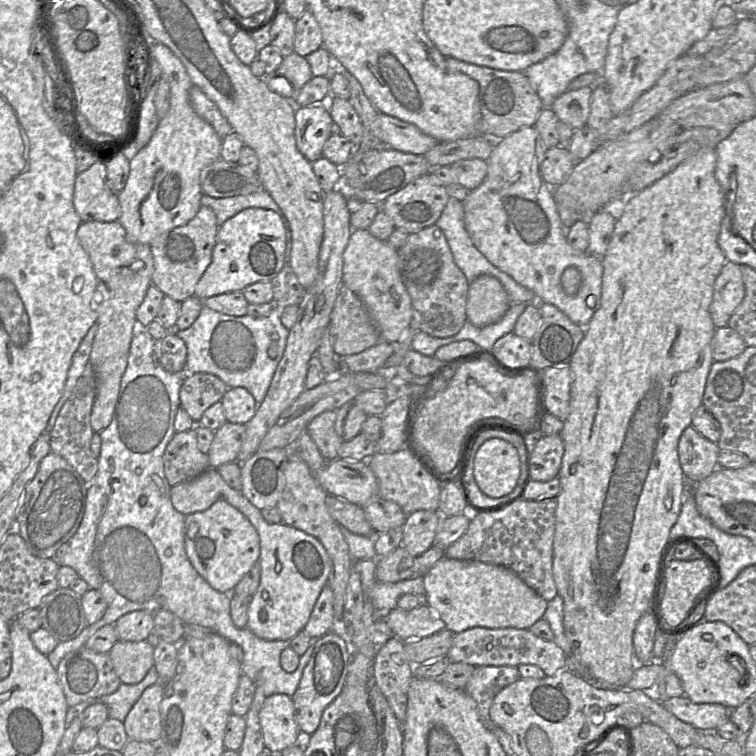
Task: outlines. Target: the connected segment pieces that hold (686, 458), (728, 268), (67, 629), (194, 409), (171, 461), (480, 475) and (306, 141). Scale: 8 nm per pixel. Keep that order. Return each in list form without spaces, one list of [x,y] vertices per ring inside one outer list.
[[[693,426],[687,427],[678,442],[678,456],[685,477],[698,483],[718,466],[720,449],[717,443],[703,437]]]
[[[726,261],[714,282],[710,314],[716,328],[728,325],[729,319],[745,296],[740,265]]]
[[[67,587],[58,588],[42,599],[38,607],[42,619],[42,627],[51,633],[58,642],[76,638],[88,625],[82,607],[81,597]]]
[[[195,373],[188,375],[184,379],[179,392],[180,408],[184,409],[197,425],[203,413],[213,404],[221,402],[228,389],[229,387],[213,374]]]
[[[195,429],[176,432],[163,455],[164,474],[171,487],[196,478],[208,468],[208,454],[199,450]]]
[[[491,438],[474,451],[473,476],[479,490],[492,499],[514,495],[520,478],[517,448],[500,438]]]
[[[328,102],[304,107],[295,111],[295,140],[297,149],[310,162],[322,157],[322,149],[330,137],[332,118]]]

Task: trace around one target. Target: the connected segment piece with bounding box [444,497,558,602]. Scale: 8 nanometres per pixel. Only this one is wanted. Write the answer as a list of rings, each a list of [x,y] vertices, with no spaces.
[[[557,498],[517,501],[494,513],[471,513],[466,532],[445,549],[449,559],[479,561],[514,571],[547,602],[558,595],[553,577],[553,540]]]

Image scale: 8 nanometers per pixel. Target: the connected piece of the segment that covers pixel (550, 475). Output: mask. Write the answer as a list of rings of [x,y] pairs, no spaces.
[[[559,434],[542,435],[532,451],[532,479],[547,482],[558,477],[563,455],[564,442]]]

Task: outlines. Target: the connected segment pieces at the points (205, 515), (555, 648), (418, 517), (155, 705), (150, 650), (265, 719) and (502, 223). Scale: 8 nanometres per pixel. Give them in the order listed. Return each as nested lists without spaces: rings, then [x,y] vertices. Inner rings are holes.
[[[224,500],[205,511],[185,516],[187,557],[196,571],[217,591],[230,593],[260,557],[259,535],[250,520]]]
[[[474,627],[453,636],[451,647],[446,658],[449,662],[462,662],[475,666],[514,666],[522,664],[533,664],[540,667],[546,676],[554,676],[567,668],[567,656],[563,650],[554,642],[546,641],[535,636],[529,629],[498,628],[490,629],[484,627]]]
[[[417,510],[407,515],[402,527],[402,546],[413,557],[432,545],[443,516],[439,511]]]
[[[160,682],[147,687],[123,721],[128,740],[154,742],[160,738],[160,703],[164,685]]]
[[[118,640],[108,655],[121,683],[137,684],[154,666],[154,649],[147,640]]]
[[[283,693],[267,696],[259,712],[259,720],[265,749],[270,752],[281,752],[302,740],[291,696]]]
[[[535,126],[523,127],[508,136],[495,140],[493,151],[486,160],[487,175],[483,182],[462,200],[464,222],[475,247],[496,268],[512,277],[518,284],[531,290],[538,302],[556,306],[575,324],[586,327],[600,306],[603,264],[599,256],[574,249],[566,239],[563,225],[553,195],[553,188],[545,183],[540,165],[547,148]],[[567,267],[576,267],[582,277],[575,295],[567,295],[561,286],[561,275]]]

